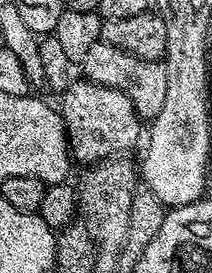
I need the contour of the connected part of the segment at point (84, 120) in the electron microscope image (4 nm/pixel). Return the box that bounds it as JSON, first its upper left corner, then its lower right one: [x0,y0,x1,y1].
[61,77,141,164]

